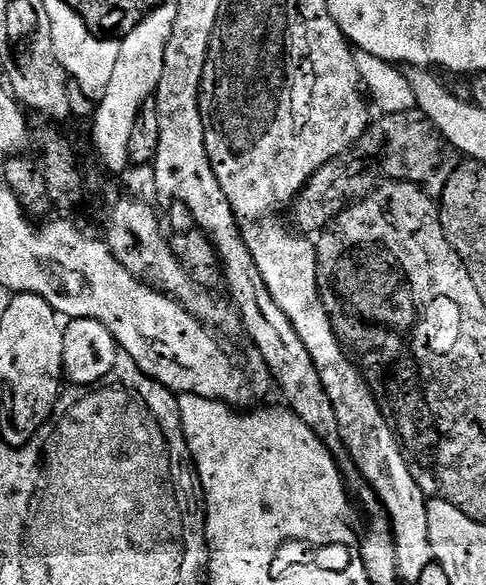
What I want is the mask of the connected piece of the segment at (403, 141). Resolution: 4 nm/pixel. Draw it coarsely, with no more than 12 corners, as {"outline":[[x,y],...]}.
{"outline":[[417,108],[379,115],[292,205],[321,233],[392,180],[425,185],[442,135]]}

